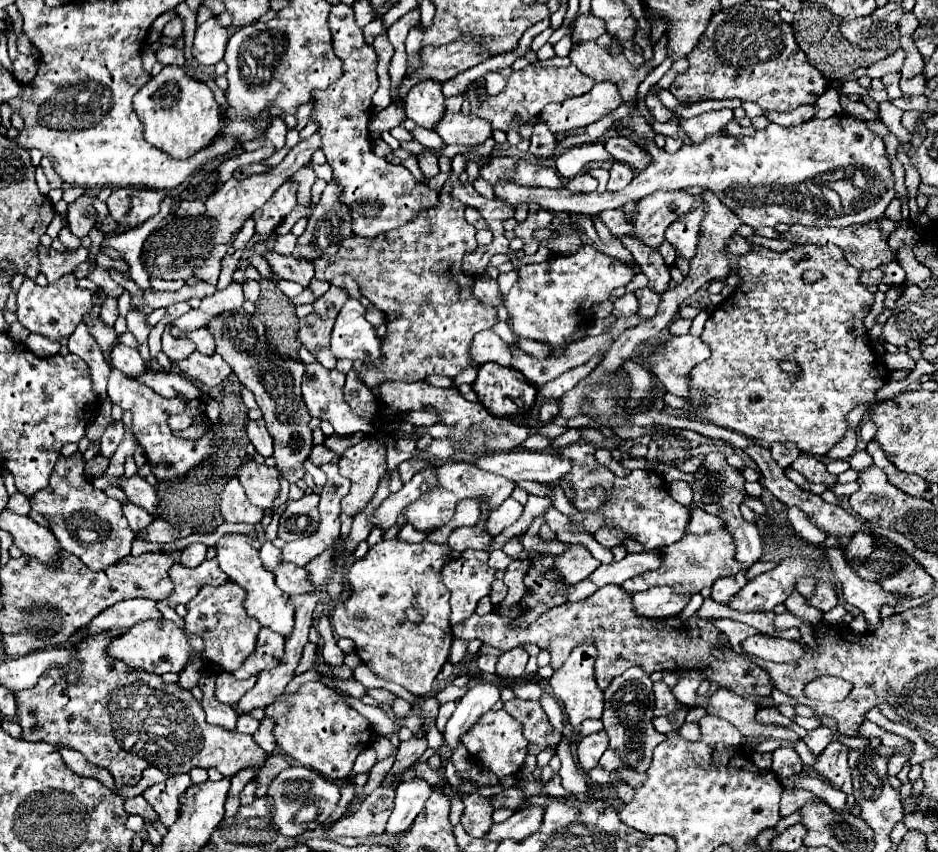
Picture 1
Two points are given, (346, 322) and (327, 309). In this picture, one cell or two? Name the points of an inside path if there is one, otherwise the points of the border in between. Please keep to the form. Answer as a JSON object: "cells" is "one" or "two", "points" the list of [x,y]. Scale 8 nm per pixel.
{"cells":"two","points":[[333,328],[335,320],[337,319],[337,316],[339,315],[339,312],[341,311],[343,304],[345,304],[345,302],[350,298]]}

